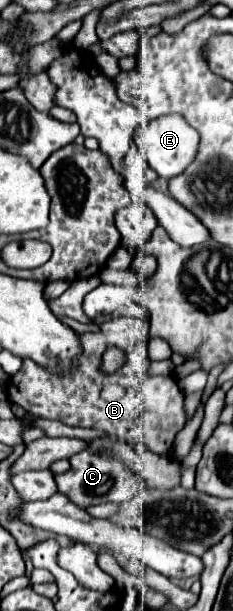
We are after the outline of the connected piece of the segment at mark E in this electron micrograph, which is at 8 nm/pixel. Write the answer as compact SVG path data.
M165 114L159 116L155 120L151 120L145 128L145 146L147 146L147 160L149 166L165 180L181 174L189 162L193 162L193 154L197 150L197 142L199 142L199 134L185 122L185 118L181 118L181 114Z

